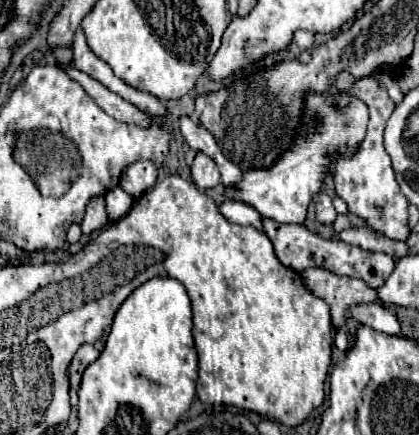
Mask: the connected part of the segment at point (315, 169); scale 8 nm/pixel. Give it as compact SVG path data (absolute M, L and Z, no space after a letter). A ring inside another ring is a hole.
M333 87L327 95L307 95L303 127L299 129L299 137L295 139L295 149L287 151L271 169L255 169L245 171L239 187L227 187L225 193L231 199L239 199L251 207L255 207L263 217L275 219L279 223L305 223L307 205L311 197L319 191L321 181L327 173L327 155L341 153L351 155L359 143L363 141L367 127L367 107L353 99L349 93L343 95L333 107L335 93Z

